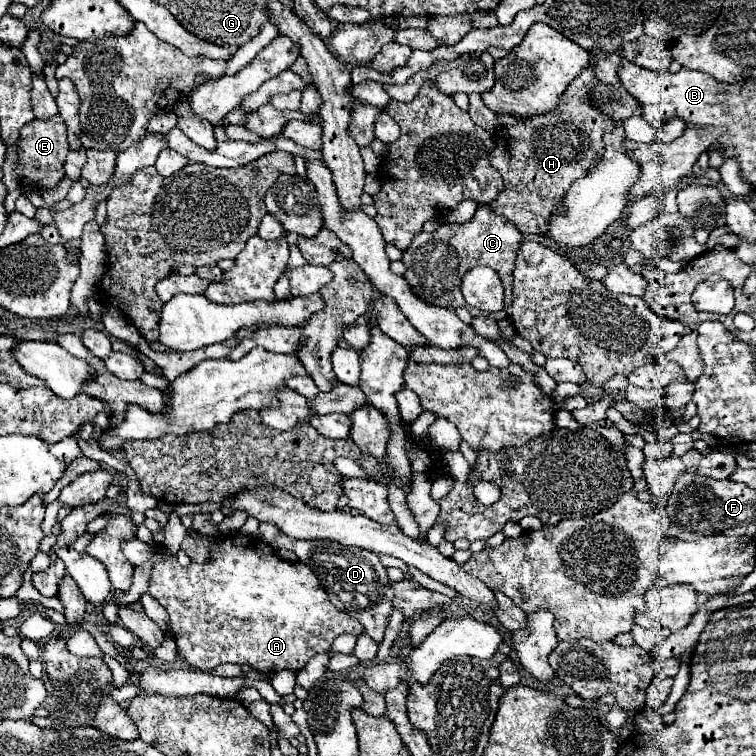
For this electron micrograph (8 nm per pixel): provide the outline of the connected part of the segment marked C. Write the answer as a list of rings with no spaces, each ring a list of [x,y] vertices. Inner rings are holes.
[[[479,206],[475,216],[465,224],[441,224],[431,234],[427,232],[417,234],[401,258],[401,262],[407,266],[403,278],[409,282],[411,290],[427,304],[453,308],[453,310],[459,307],[468,309],[467,302],[461,296],[463,274],[483,264],[493,268],[503,280],[505,306],[509,306],[513,300],[513,262],[521,240],[523,234],[519,232],[519,228],[509,224],[503,216],[497,216],[491,208]]]

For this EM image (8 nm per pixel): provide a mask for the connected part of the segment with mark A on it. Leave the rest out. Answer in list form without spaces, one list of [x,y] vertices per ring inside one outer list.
[[[237,536],[217,538],[217,540],[215,540],[215,546],[211,548],[211,558],[205,560],[205,562],[191,562],[189,566],[181,566],[179,560],[177,560],[177,556],[169,554],[169,552],[161,546],[161,548],[159,548],[159,560],[153,564],[153,570],[151,570],[149,594],[169,612],[169,618],[171,618],[171,634],[173,634],[173,638],[177,640],[179,656],[181,656],[183,660],[187,660],[189,666],[199,668],[199,670],[213,670],[215,666],[227,664],[227,662],[231,662],[231,664],[249,664],[249,666],[253,666],[257,672],[263,672],[263,674],[277,672],[277,670],[283,670],[283,668],[287,668],[287,670],[301,670],[301,668],[309,662],[309,658],[313,658],[313,656],[319,654],[319,652],[327,652],[327,650],[331,648],[333,640],[335,640],[339,634],[349,632],[349,634],[359,636],[359,634],[363,632],[363,626],[361,626],[357,620],[353,620],[349,614],[337,610],[337,608],[331,604],[331,600],[329,600],[327,592],[323,590],[319,578],[311,572],[311,568],[309,568],[307,564],[303,564],[303,562],[291,564],[291,562],[285,562],[285,560],[277,558],[275,552],[273,552],[273,548],[271,548],[269,544],[265,544],[263,540],[257,540],[257,546],[253,546],[251,540],[249,540],[247,544],[237,544]]]

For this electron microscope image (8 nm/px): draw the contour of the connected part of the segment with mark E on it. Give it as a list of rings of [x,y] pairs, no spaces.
[[[53,116],[49,120],[37,120],[35,124],[29,124],[23,128],[23,138],[19,144],[19,182],[23,182],[25,186],[31,186],[35,190],[41,188],[53,188],[61,178],[63,178],[63,162],[65,156],[69,152],[69,144],[67,144],[67,136],[65,136],[65,124],[61,120],[61,116]]]

